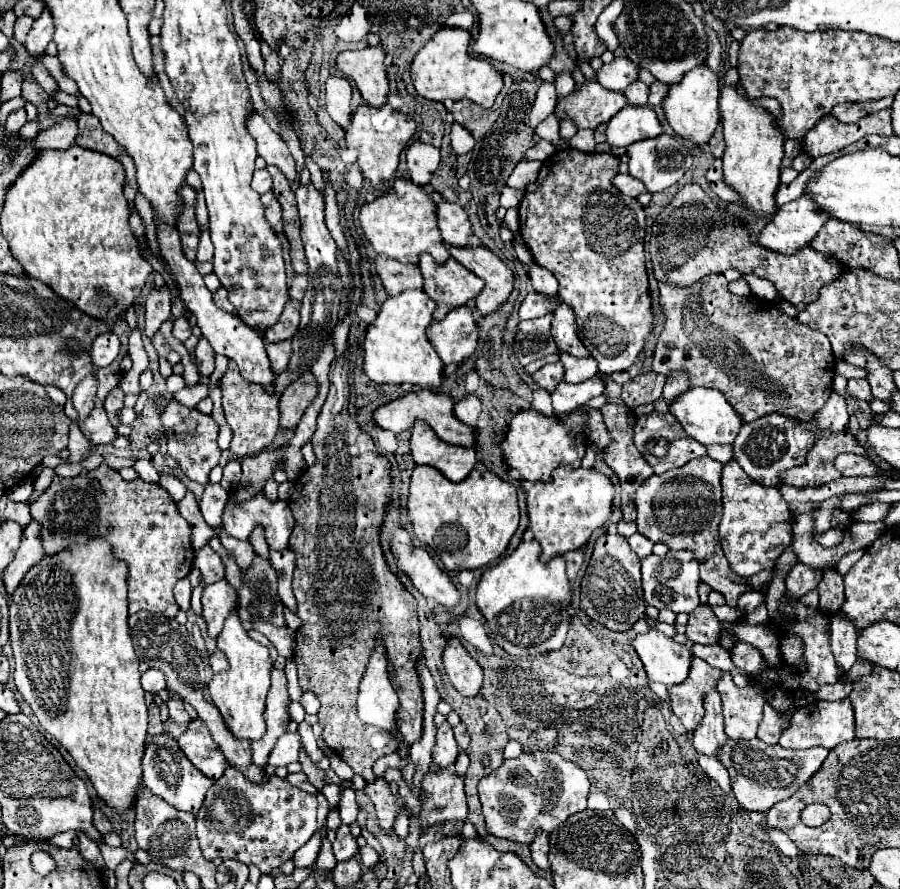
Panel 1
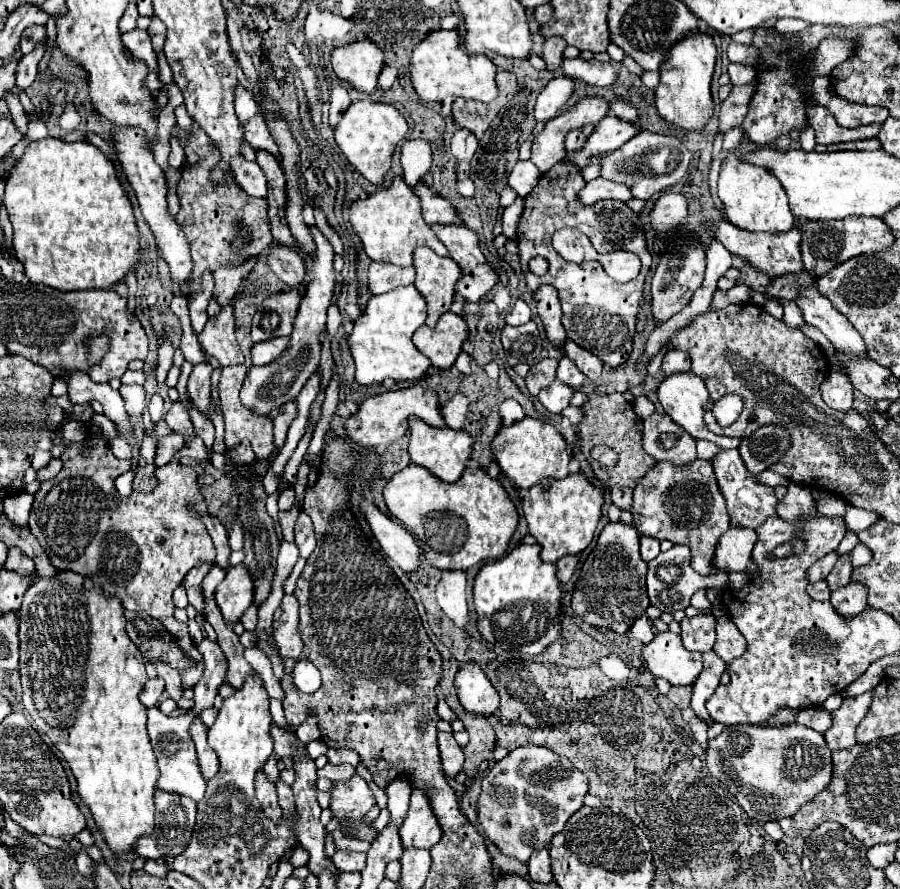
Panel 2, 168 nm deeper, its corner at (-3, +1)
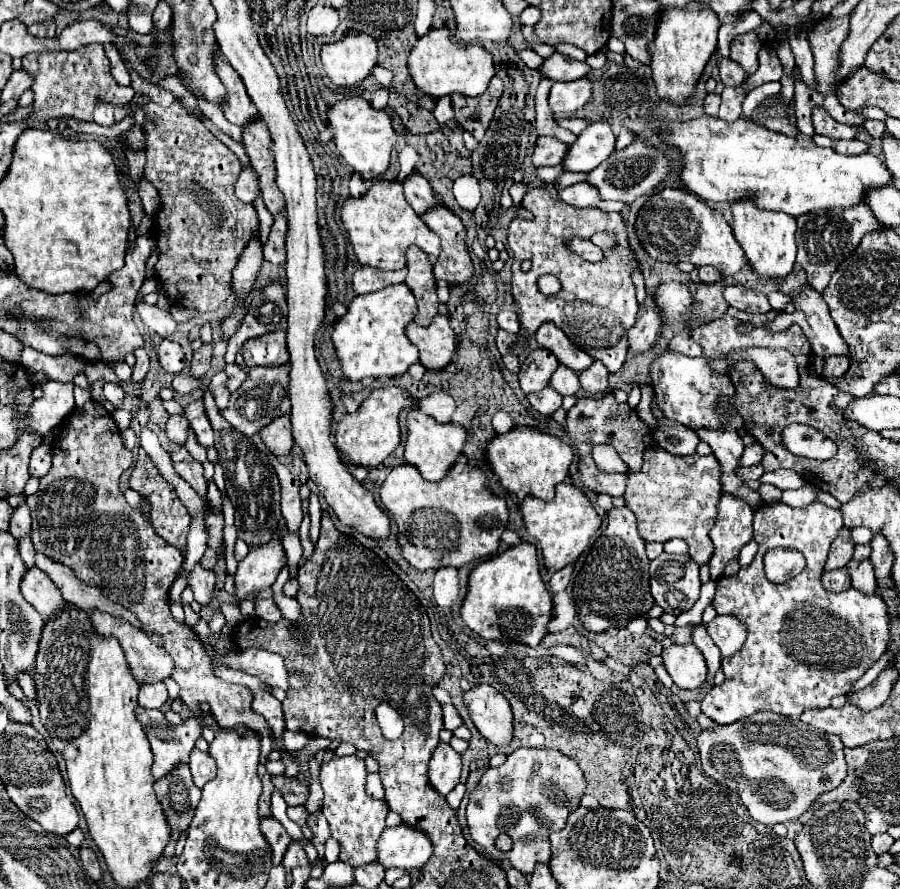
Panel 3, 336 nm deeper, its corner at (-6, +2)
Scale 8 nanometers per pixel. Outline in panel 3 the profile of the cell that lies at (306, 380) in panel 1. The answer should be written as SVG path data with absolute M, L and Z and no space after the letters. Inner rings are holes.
M282 415L276 417L270 425L266 425L262 431L262 441L266 443L266 447L276 455L288 455L294 447L294 439L292 439L292 425L290 425L290 415Z

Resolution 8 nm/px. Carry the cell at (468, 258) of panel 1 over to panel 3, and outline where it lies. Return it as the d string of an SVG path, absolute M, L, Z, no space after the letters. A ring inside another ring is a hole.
M434 207L422 219L442 239L442 253L434 263L436 279L444 279L450 285L468 283L474 277L474 263L466 247L466 229L460 217L446 207Z

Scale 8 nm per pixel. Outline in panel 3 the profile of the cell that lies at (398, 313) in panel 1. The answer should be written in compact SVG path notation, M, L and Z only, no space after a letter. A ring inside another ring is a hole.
M406 283L390 285L370 295L356 295L348 305L348 313L334 325L332 341L342 363L342 371L350 381L362 381L368 377L396 377L418 363L418 349L406 337L406 327L412 323L418 311L414 293Z

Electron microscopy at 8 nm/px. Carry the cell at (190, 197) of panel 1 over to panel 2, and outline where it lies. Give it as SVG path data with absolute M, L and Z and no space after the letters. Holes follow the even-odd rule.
M193 122L191 132L185 132L181 126L173 126L171 136L175 136L183 150L185 150L185 162L181 166L181 180L177 184L177 196L181 202L181 210L175 216L177 224L183 228L189 246L191 246L191 292L201 292L203 272L217 270L221 266L239 266L249 256L261 254L269 244L273 242L269 220L267 220L267 200L265 198L251 198L243 194L243 190L235 184L233 176L227 176L219 182L211 180L211 170L219 164L219 150L215 150L211 138ZM237 226L241 226L243 232L251 236L247 246L241 252L233 252L231 238L237 232Z

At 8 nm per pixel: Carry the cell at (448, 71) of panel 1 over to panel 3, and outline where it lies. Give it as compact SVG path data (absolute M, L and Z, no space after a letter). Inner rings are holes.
M446 27L432 29L416 41L408 55L408 67L416 87L434 99L454 93L462 93L464 97L478 97L488 89L490 79L496 75L492 55L482 45L462 45L452 41Z

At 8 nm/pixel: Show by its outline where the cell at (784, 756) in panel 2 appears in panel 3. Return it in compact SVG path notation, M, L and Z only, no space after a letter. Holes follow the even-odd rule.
M756 713L732 725L716 725L698 737L706 777L714 777L718 785L726 785L726 789L740 795L741 802L750 805L752 819L764 825L798 819L818 795L836 789L846 779L842 749L840 737L776 713Z

